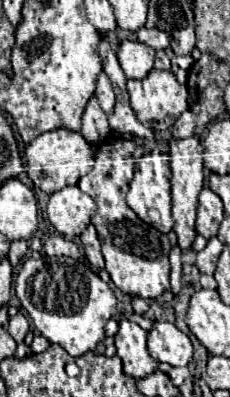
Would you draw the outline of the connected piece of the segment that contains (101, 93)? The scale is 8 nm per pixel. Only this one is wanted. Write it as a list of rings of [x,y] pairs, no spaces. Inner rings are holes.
[[[103,72],[97,80],[97,90],[95,90],[95,96],[99,98],[99,104],[101,104],[101,110],[105,114],[111,114],[113,112],[113,106],[115,106],[115,92],[113,92],[113,86],[107,78],[107,74]]]

